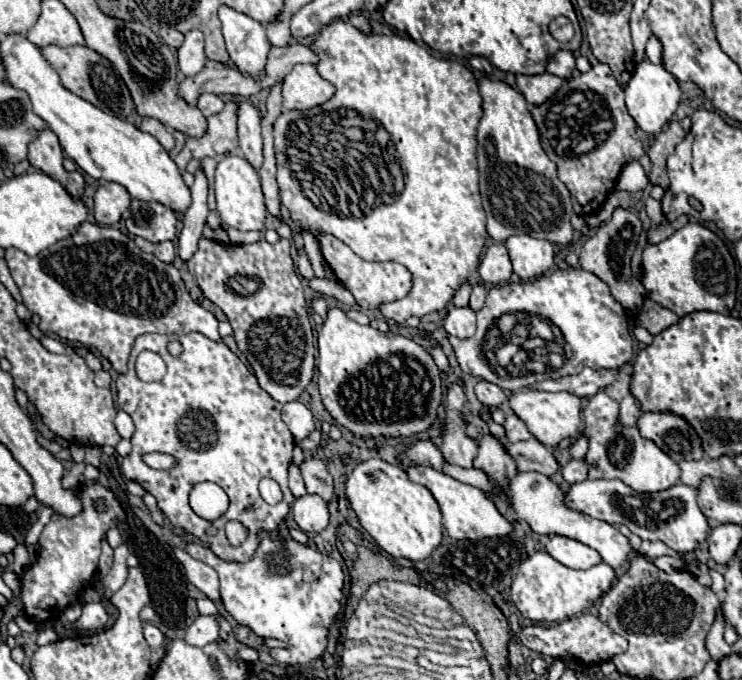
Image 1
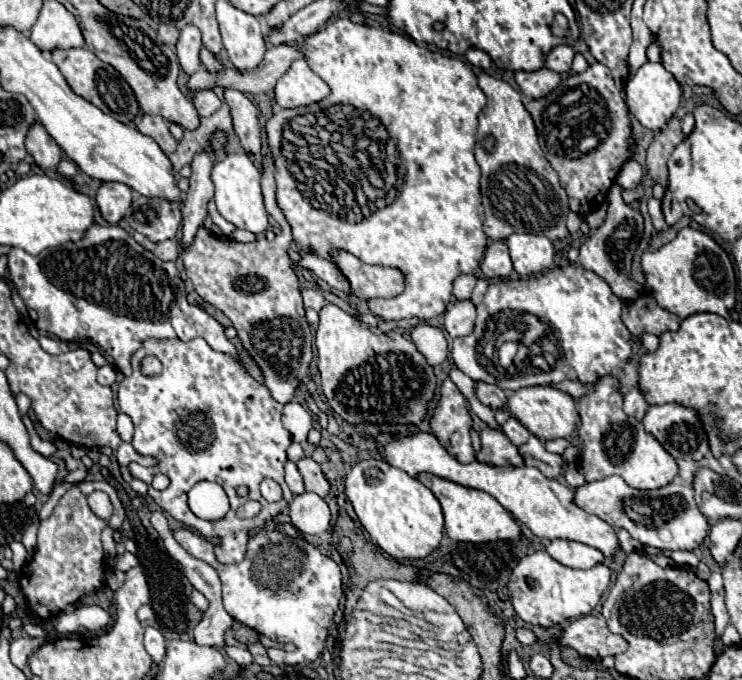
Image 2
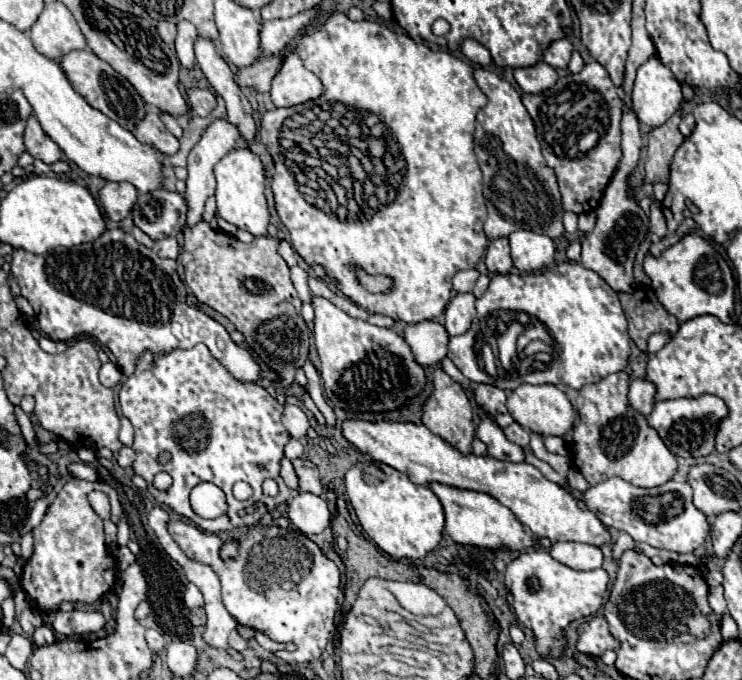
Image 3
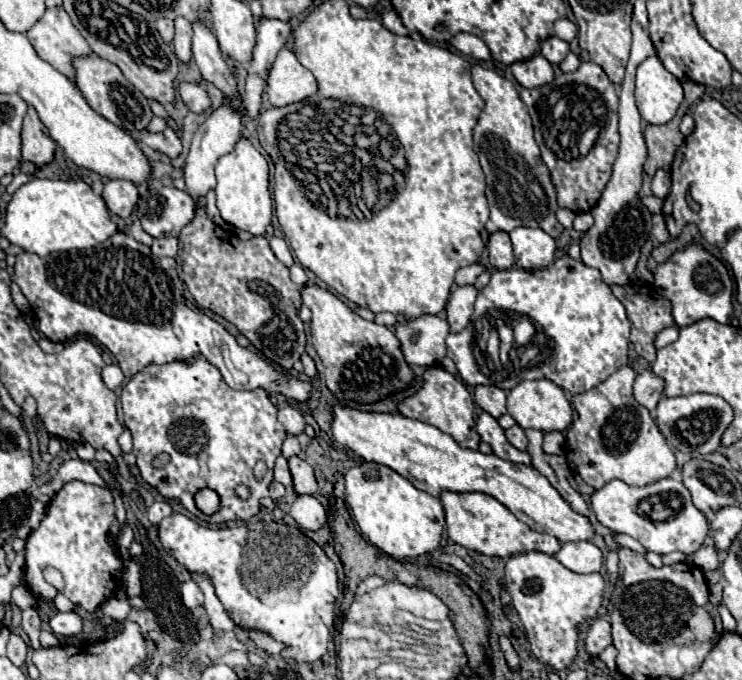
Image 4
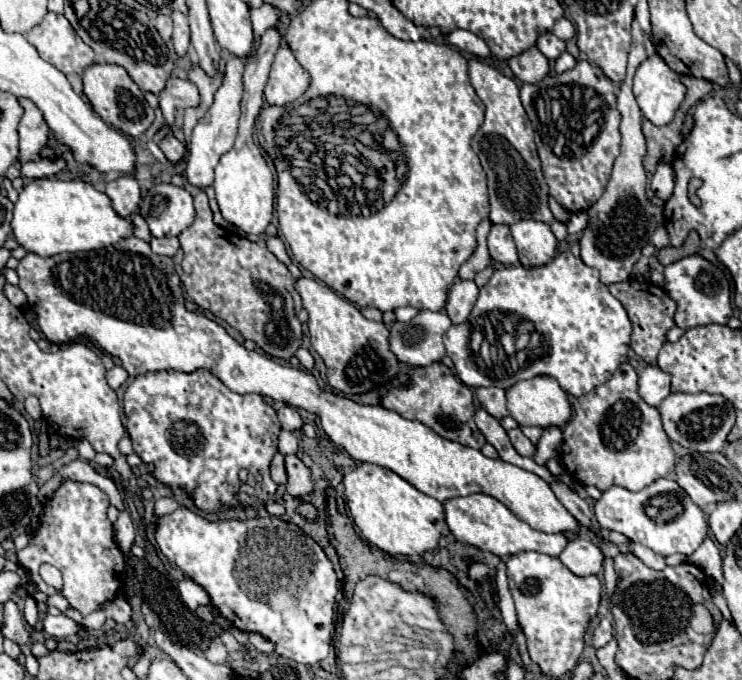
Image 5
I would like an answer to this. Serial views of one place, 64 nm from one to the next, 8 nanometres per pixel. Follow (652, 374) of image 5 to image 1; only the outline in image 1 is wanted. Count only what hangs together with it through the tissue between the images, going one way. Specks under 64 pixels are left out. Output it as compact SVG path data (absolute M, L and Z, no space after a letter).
M628 394L622 402L620 402L620 414L618 414L618 424L620 426L634 426L634 422L640 416L640 408L636 404L636 400Z

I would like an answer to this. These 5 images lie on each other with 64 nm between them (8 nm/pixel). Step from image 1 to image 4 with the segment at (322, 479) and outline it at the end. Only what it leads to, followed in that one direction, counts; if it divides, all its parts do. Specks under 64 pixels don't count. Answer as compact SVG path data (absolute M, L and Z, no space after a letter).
M298 456L288 458L288 464L290 464L292 478L294 478L296 494L314 494L318 490L316 478L314 478L314 468Z

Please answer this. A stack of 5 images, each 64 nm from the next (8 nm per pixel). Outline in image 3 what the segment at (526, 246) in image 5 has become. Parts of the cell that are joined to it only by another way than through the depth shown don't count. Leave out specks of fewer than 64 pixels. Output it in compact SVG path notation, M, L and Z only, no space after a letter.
M520 230L512 232L508 240L512 250L512 262L520 272L534 272L554 264L556 248L548 236Z

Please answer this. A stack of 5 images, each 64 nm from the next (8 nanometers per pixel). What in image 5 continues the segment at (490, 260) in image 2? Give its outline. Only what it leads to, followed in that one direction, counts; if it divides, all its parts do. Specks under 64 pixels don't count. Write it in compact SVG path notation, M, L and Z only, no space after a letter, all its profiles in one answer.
M492 226L490 234L488 234L488 250L490 250L490 256L494 262L500 262L504 266L518 264L516 246L510 236L508 226Z

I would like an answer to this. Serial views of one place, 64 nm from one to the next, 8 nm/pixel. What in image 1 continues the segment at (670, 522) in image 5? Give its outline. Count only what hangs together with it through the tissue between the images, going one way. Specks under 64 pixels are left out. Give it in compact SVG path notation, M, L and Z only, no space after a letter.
M584 480L570 484L564 504L566 508L588 514L596 520L604 520L614 526L624 524L642 540L662 540L678 554L686 554L696 550L710 532L706 516L698 508L696 496L698 490L684 484L676 484L668 490L654 494L640 494L620 480Z

